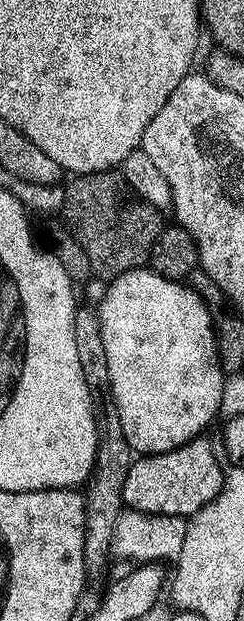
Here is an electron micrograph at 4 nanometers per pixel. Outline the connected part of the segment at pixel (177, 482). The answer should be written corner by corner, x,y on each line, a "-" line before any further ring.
206,437
188,441
168,453
138,455
133,460
124,480
124,504
129,510
142,511
146,515
181,515
183,517
194,515
200,509
204,509
204,505
208,505
222,492
224,463
220,455
219,459
217,453
214,452
213,445
206,440

